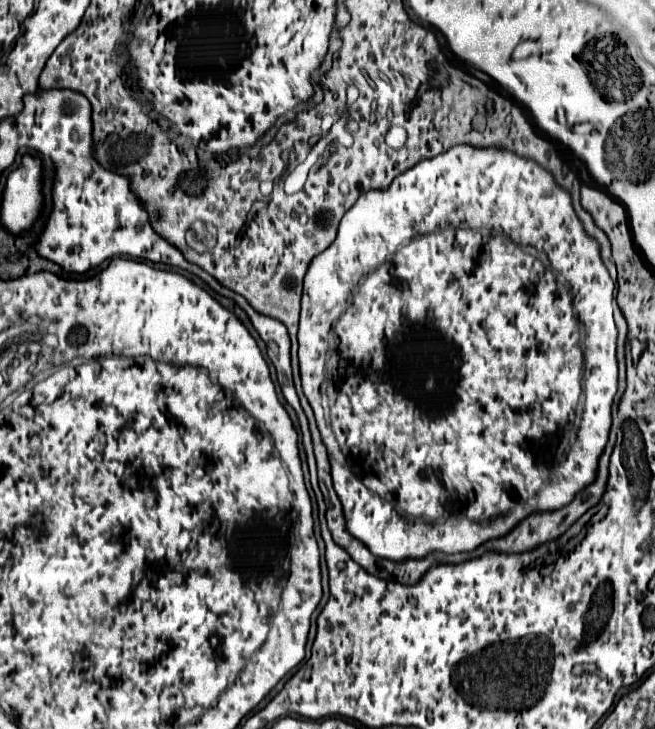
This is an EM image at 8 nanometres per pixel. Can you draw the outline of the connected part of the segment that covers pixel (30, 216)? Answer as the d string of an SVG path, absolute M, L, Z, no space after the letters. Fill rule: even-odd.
M25 155L21 165L9 173L1 203L1 223L11 233L29 229L41 209L41 163Z

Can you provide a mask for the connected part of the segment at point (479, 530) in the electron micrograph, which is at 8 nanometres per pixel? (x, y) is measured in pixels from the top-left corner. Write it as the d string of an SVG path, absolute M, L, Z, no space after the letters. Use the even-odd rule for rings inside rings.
M455 145L449 151L437 155L435 159L423 159L423 163L417 163L415 167L407 169L403 175L393 179L389 189L365 191L357 199L357 203L343 215L335 241L323 253L319 253L317 259L313 259L307 269L303 295L301 295L299 333L297 333L301 385L303 385L305 397L309 399L309 405L313 407L317 427L321 431L323 443L329 453L333 489L337 491L339 501L343 505L347 533L359 539L375 557L391 559L395 563L403 563L403 559L423 559L431 551L469 553L477 549L479 545L487 543L489 539L507 535L507 531L511 531L515 523L519 523L527 515L533 515L535 511L557 511L559 507L565 507L567 503L571 503L571 499L575 499L579 491L595 483L599 457L603 455L605 445L609 441L611 405L617 393L617 377L619 377L617 327L613 321L613 291L615 291L615 285L599 255L599 243L595 243L595 239L591 239L587 231L583 231L583 223L579 223L579 217L575 215L575 209L571 205L571 195L567 195L567 191L563 191L563 187L555 183L555 177L545 167L539 167L533 159L521 157L509 149ZM495 237L501 239L499 245L487 245ZM527 247L545 251L547 261L539 259L537 255L531 255ZM579 323L585 327L583 349L579 345L579 339L581 339ZM331 335L337 341L341 363L349 363L349 367L341 367L337 371L339 375L343 371L343 379L337 379L339 387L337 391L333 391L333 395L329 395L329 401L335 401L335 405L329 405L327 401L327 409L323 409L321 383L325 379L323 375L325 353L327 353L327 339ZM349 377L357 377L357 379L355 383L345 383L345 391L343 391L343 381L347 381ZM581 393L585 393L585 409L583 409L581 425L577 429L577 439L571 445L569 455L563 457L565 453L561 451L563 429L567 431L569 425L573 423Z

